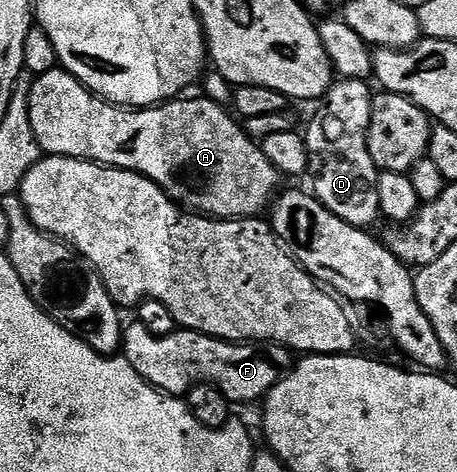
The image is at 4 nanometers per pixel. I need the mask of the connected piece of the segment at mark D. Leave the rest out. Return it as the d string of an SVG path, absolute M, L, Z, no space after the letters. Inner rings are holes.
M340 79L337 80L337 85L332 85L328 89L328 94L325 95L325 105L317 111L312 117L312 122L308 125L308 133L306 132L306 140L308 143L308 171L307 176L312 177L311 192L314 194L317 201L322 202L332 214L338 219L342 219L348 225L357 227L372 227L375 223L376 217L381 216L380 211L380 190L378 188L378 173L374 159L370 159L370 151L368 150L368 124L370 123L370 111L372 110L372 98L374 96L373 90L368 90L370 87L368 81L359 81L358 79Z

